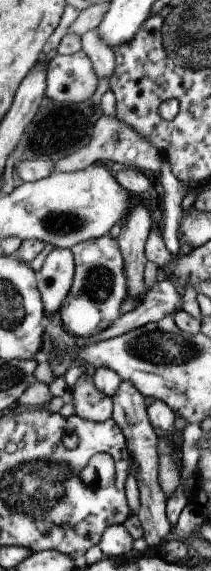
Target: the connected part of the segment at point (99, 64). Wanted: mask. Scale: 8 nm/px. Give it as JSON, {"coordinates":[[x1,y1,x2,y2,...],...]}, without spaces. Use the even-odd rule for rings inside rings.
{"coordinates":[[96,29,84,32,80,37,80,42,81,51,90,60,96,80,109,79,112,76,112,70,114,70,114,54,110,46,102,42,102,38,98,38]]}

